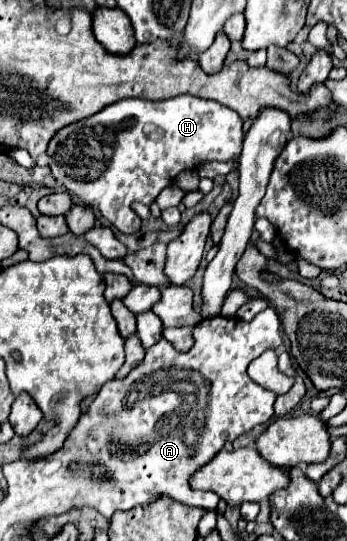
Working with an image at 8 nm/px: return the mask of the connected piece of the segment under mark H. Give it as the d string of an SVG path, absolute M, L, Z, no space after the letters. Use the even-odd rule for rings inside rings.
M179 95L167 101L147 101L147 99L123 99L99 113L71 123L49 141L47 155L53 177L81 201L97 207L101 215L111 221L121 233L129 235L139 231L141 219L131 209L133 201L151 205L157 195L175 181L175 177L185 169L197 169L207 161L231 161L241 155L243 145L243 119L229 107L215 101L199 99L193 95Z

